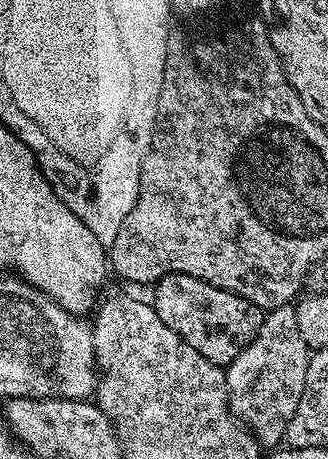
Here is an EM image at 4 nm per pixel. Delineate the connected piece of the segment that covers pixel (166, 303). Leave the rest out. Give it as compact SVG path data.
M166 274L164 278L160 278L158 282L154 283L154 287L154 307L157 316L161 316L161 320L165 320L165 324L169 324L169 328L173 328L173 332L181 335L190 346L197 348L197 352L201 352L201 356L205 356L219 366L226 367L231 363L255 339L257 332L263 326L264 311L258 310L249 300L228 290L217 288L200 278L184 274Z

